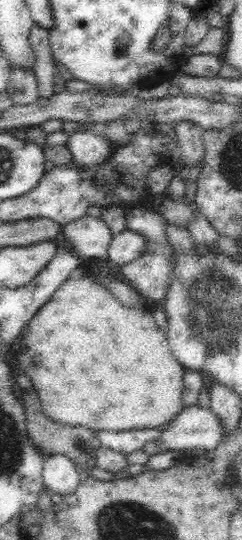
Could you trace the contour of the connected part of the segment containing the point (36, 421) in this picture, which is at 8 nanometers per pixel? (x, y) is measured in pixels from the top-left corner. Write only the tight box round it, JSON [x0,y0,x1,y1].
[22,391,101,481]

